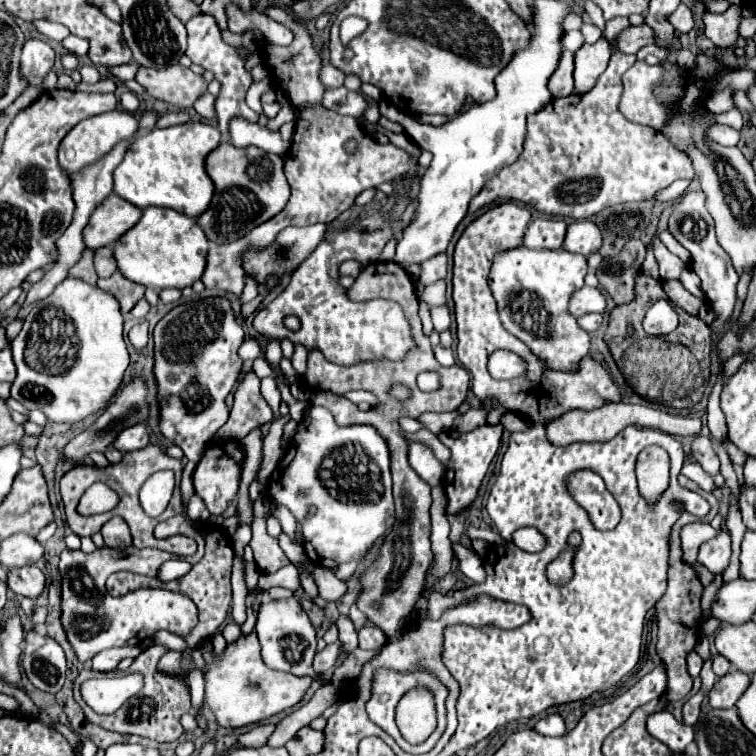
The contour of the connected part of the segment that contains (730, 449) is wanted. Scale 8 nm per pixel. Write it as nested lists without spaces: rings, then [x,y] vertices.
[[[723,440],[723,445],[732,463],[740,465],[746,462],[748,455],[739,450],[729,440]]]

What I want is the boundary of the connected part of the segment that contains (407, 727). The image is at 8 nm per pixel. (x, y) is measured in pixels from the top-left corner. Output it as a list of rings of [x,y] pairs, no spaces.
[[[409,690],[397,706],[397,726],[409,744],[419,744],[435,730],[433,696],[423,690]]]

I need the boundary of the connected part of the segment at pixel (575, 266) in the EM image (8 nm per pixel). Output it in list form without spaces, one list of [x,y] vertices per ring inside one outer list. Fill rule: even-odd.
[[[525,246],[499,252],[489,272],[489,288],[497,300],[503,328],[559,372],[577,372],[581,358],[589,352],[587,332],[581,330],[577,320],[567,312],[569,296],[583,286],[585,274],[585,256],[565,250],[529,250]]]

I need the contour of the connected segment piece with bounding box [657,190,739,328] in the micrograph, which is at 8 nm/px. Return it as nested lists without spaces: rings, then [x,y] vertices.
[[[691,190],[691,192],[685,192],[679,202],[677,202],[677,212],[673,212],[675,204],[669,206],[663,214],[661,214],[661,220],[659,220],[659,228],[657,232],[665,230],[667,228],[667,218],[669,218],[669,232],[673,234],[673,238],[689,250],[691,254],[691,262],[689,262],[689,268],[701,278],[701,284],[703,284],[703,290],[707,294],[707,302],[711,304],[711,308],[719,314],[719,320],[715,322],[717,328],[723,328],[727,326],[727,322],[731,320],[733,316],[733,308],[735,308],[735,286],[737,286],[737,272],[733,268],[733,262],[729,260],[729,254],[717,244],[717,238],[715,238],[715,226],[713,226],[713,218],[711,214],[707,212],[705,208],[705,194],[701,190]]]

